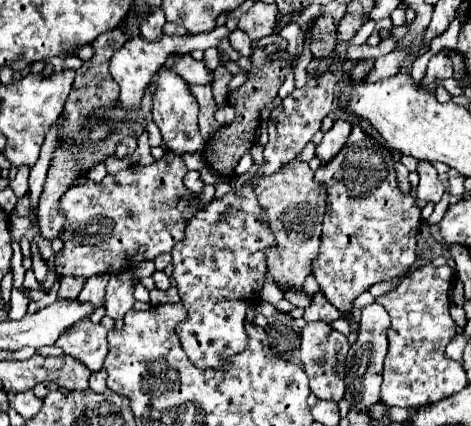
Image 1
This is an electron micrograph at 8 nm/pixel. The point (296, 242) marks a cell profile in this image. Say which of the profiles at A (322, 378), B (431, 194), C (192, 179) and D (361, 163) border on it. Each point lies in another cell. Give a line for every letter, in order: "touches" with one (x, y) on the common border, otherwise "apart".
A: apart
B: apart
C: apart
D: touches (323, 218)

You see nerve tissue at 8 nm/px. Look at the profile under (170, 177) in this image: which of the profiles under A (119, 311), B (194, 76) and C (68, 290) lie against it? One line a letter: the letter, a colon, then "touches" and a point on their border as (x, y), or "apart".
A: touches (121, 270)
B: apart
C: touches (75, 275)

